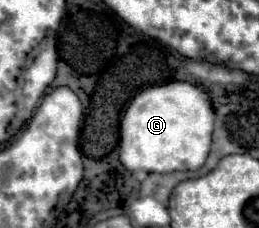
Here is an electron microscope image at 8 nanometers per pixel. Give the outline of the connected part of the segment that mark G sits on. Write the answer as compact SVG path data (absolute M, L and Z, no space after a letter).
M187 81L148 86L137 93L120 122L119 159L129 171L195 171L207 159L213 123L213 103L201 87Z

